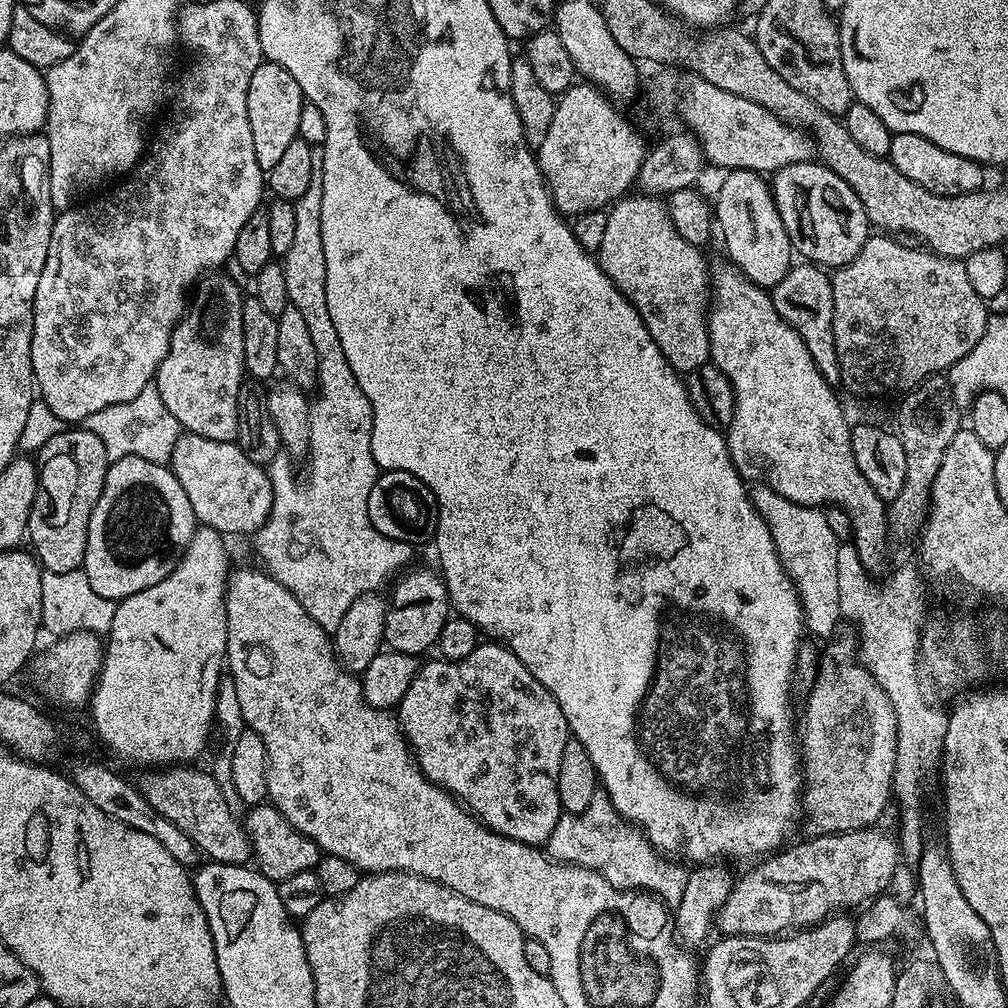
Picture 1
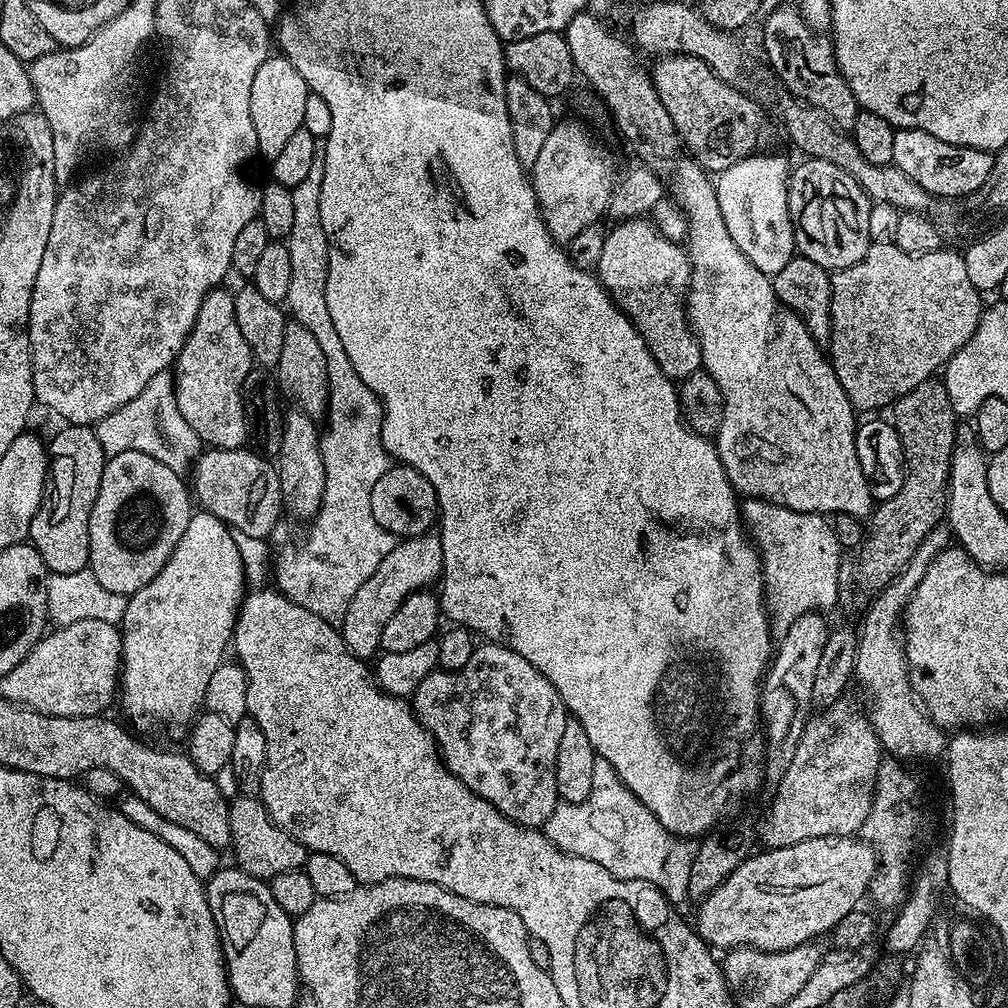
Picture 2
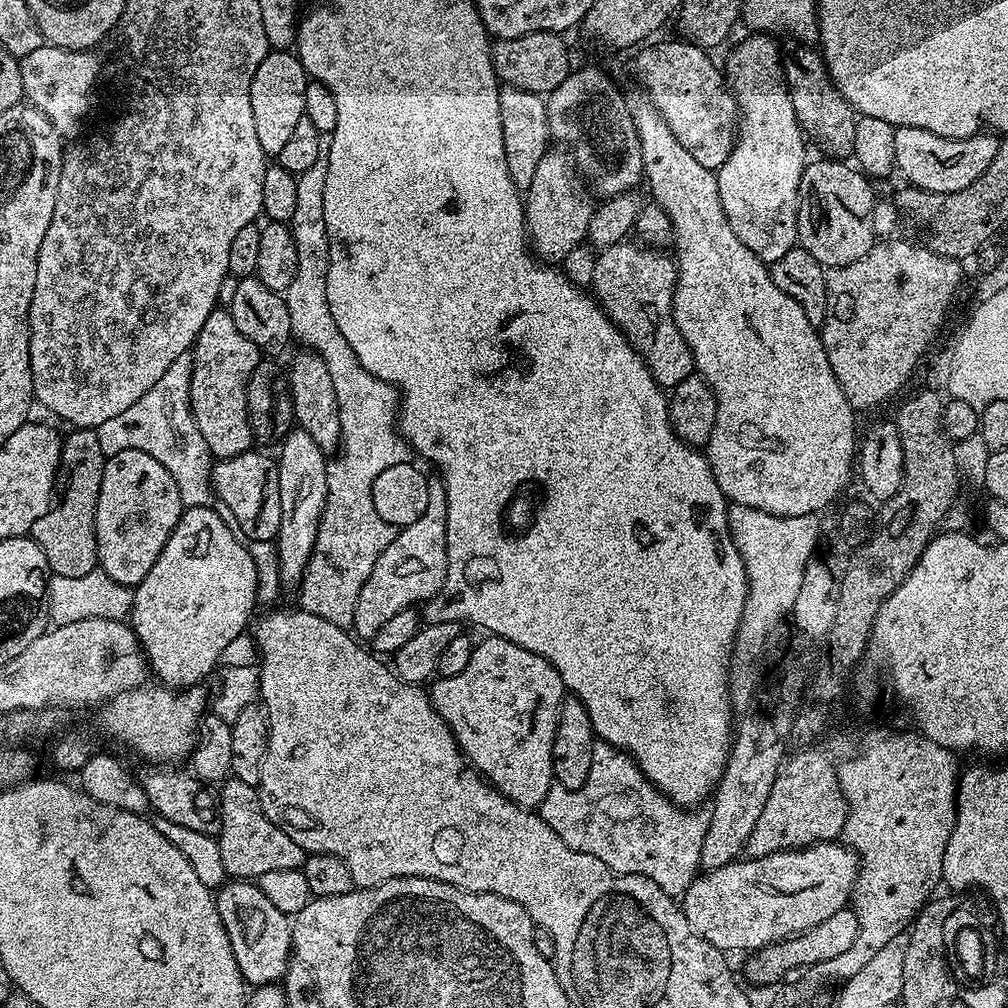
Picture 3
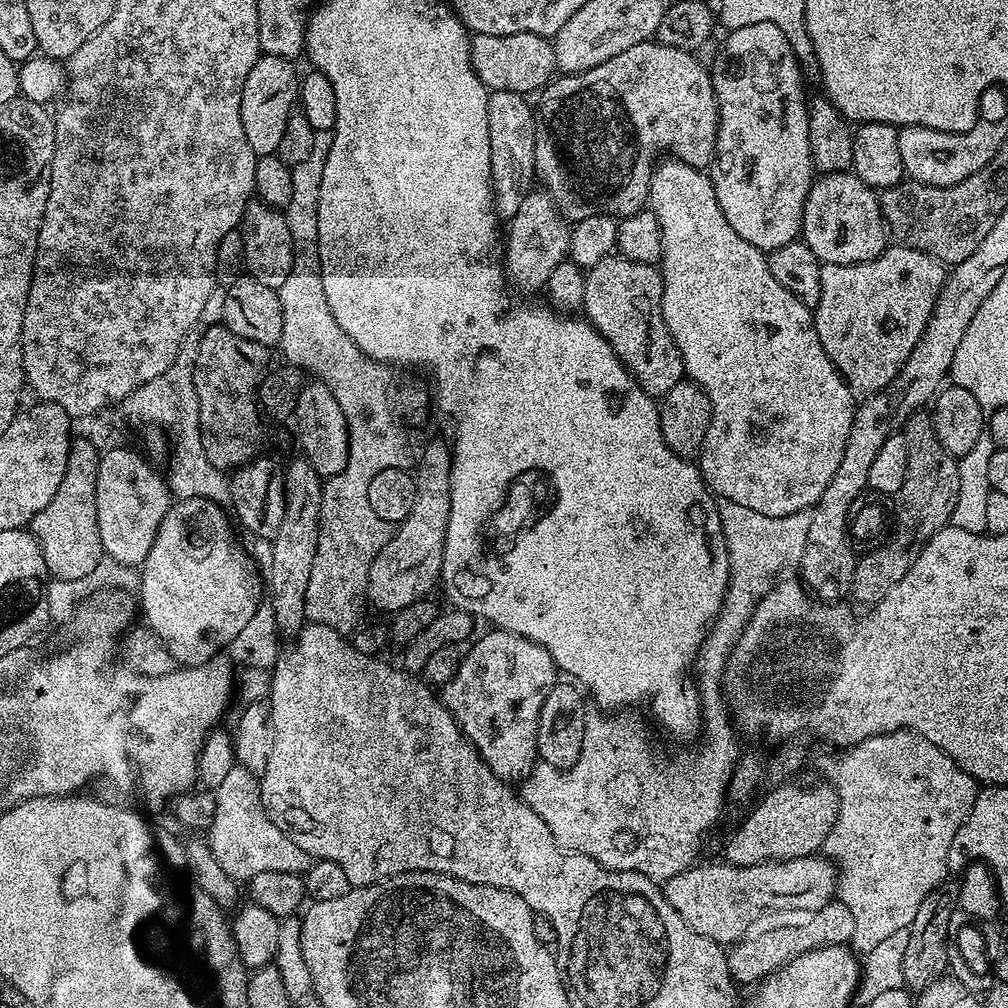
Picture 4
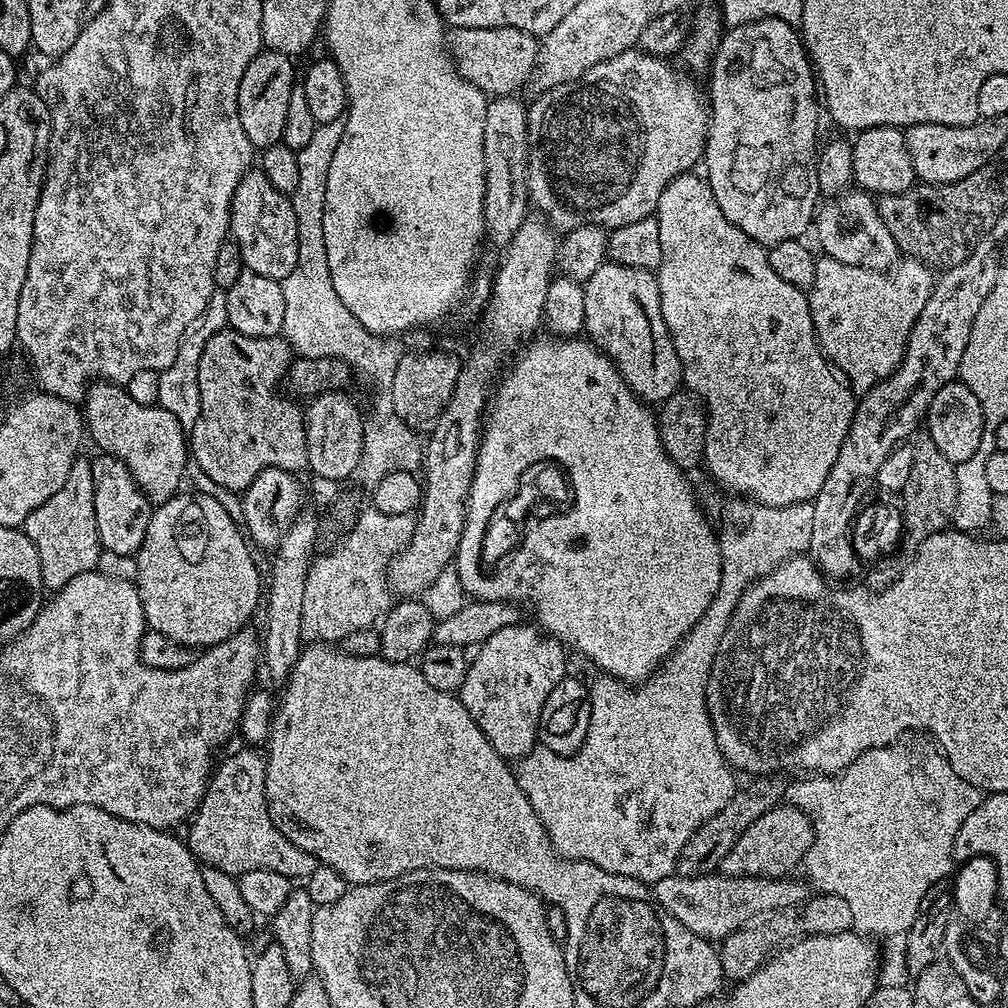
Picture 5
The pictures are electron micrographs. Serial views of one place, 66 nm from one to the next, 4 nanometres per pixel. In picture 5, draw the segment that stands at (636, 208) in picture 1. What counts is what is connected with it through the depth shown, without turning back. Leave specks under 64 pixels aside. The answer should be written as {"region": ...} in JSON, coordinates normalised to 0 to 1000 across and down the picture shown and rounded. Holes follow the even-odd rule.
{"region":[[[601,260],[597,264],[593,264],[593,268],[589,268],[589,272],[585,272],[583,278],[578,279],[578,284],[581,292],[579,329],[582,336],[607,356],[615,369],[615,374],[619,376],[621,383],[625,383],[628,391],[644,403],[654,403],[661,395],[676,388],[679,375],[677,359],[673,355],[673,347],[669,343],[667,333],[657,315],[651,270],[642,266]]]}

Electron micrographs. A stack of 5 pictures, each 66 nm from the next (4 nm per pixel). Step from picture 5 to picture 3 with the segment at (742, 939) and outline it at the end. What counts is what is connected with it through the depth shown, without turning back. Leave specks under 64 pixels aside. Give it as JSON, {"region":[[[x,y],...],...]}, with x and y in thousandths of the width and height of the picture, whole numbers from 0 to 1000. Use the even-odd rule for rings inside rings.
{"region":[[[844,900],[831,903],[831,907],[823,907],[823,911],[813,915],[799,925],[791,925],[783,929],[781,933],[772,933],[769,937],[762,937],[758,940],[752,940],[741,949],[738,956],[737,971],[746,976],[770,976],[773,977],[781,964],[797,961],[801,956],[812,956],[814,952],[831,950],[835,942],[839,942],[851,931],[851,911]]]}

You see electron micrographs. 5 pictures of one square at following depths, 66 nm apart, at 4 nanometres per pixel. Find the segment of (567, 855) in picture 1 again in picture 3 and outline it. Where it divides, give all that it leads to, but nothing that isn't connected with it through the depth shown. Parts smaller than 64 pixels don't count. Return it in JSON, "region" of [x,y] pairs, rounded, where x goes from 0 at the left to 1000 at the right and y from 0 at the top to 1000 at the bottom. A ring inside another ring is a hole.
{"region":[[[591,736],[587,739],[587,763],[576,782],[548,781],[537,796],[534,809],[543,815],[546,823],[569,843],[577,847],[589,847],[603,861],[618,865],[621,869],[640,869],[668,891],[678,890],[695,864],[696,835],[700,835],[702,806],[680,804],[658,790],[637,768],[630,754],[621,746],[605,738]]]}

